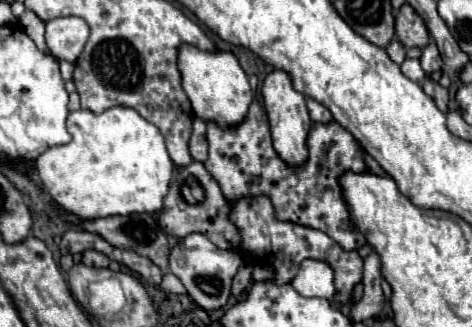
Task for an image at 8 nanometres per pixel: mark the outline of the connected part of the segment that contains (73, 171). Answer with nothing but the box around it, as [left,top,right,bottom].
[36,106,174,218]

